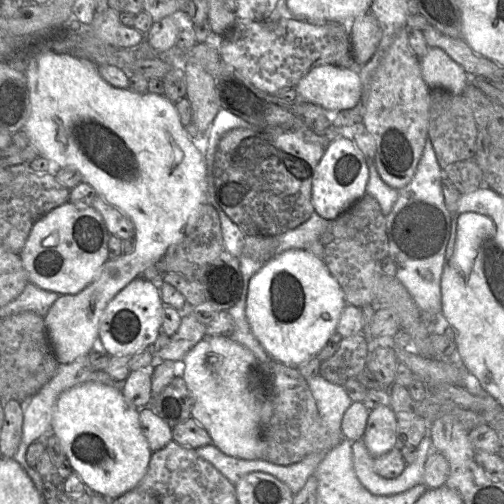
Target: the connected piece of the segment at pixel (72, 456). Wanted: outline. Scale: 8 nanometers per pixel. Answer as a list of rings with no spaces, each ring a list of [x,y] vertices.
[[[86,382],[59,396],[51,434],[59,440],[75,473],[92,494],[116,499],[134,489],[145,476],[152,451],[143,434],[139,412],[125,401],[121,388],[110,385]]]

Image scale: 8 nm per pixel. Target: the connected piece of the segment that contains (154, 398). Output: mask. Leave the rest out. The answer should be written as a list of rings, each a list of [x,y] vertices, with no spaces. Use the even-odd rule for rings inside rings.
[[[175,376],[157,395],[152,395],[146,406],[172,429],[191,417],[193,397],[182,376]]]

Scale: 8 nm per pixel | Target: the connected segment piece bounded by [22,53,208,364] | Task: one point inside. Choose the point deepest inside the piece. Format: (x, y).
(131, 147)

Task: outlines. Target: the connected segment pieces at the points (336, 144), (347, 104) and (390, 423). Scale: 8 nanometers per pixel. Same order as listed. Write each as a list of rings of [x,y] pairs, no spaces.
[[[337,137],[327,143],[312,179],[314,211],[323,219],[335,220],[347,212],[366,193],[368,166],[352,139]]]
[[[335,65],[311,69],[295,89],[302,100],[319,105],[330,113],[356,107],[363,94],[357,71]]]
[[[379,406],[370,411],[362,439],[373,458],[397,446],[397,423],[391,406]]]

